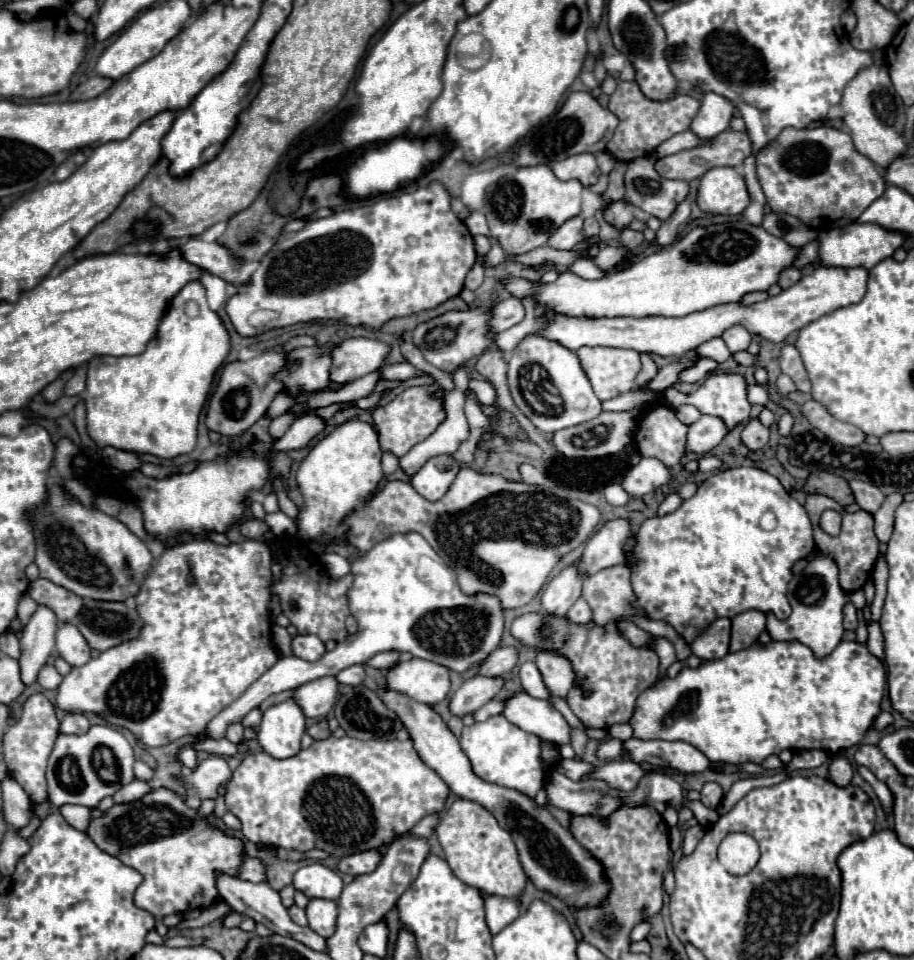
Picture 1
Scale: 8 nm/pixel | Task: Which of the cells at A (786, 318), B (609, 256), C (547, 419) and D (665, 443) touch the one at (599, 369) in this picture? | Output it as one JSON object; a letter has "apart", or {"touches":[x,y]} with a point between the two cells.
{"A":{"touches":[610,347]},"B":"apart","C":{"touches":[587,377]},"D":"apart"}

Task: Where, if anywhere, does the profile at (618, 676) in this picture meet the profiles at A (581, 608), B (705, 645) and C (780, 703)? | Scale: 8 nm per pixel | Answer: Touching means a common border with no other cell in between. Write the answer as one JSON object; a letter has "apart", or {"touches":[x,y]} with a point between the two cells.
{"A":{"touches":[581,626]},"B":"apart","C":{"touches":[638,697]}}

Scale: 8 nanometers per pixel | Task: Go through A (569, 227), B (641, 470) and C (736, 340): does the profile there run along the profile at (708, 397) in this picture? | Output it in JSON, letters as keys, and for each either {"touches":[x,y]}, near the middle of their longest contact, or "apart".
{"A":"apart","B":"apart","C":"apart"}

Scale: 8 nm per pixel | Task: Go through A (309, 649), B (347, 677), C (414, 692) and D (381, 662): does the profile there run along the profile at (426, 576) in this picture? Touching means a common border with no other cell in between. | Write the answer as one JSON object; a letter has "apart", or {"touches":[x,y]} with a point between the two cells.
{"A":{"touches":[310,660]},"B":{"touches":[350,666]},"C":{"touches":[434,662]},"D":{"touches":[381,652]}}

